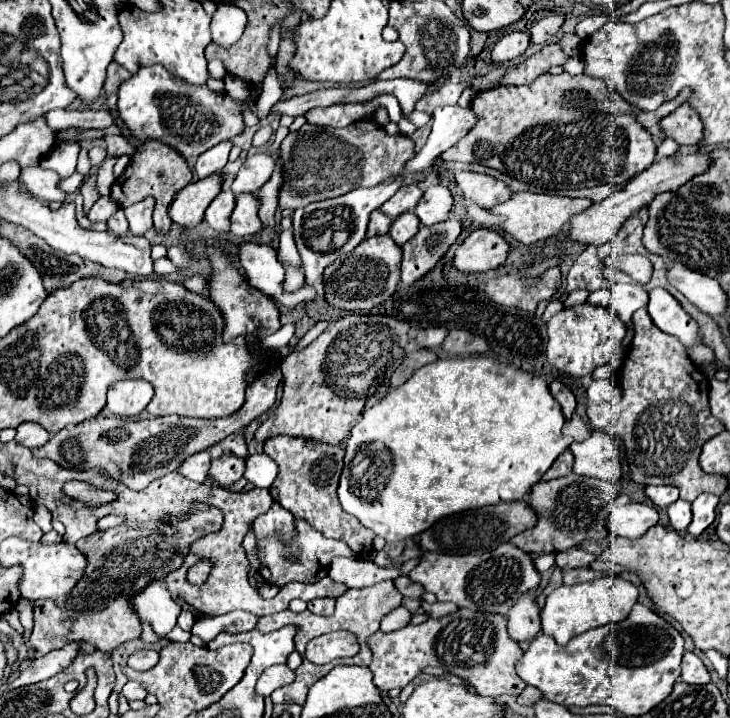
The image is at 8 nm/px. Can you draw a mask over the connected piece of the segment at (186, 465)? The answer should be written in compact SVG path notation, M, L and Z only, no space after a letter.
M202 451L202 453L194 453L190 455L180 467L178 471L196 481L196 483L204 483L206 481L206 475L208 475L208 469L210 469L210 453L208 451Z

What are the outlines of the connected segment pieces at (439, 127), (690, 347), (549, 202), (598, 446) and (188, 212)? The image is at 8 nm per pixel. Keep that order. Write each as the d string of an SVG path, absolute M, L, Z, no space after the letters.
M458 105L434 109L432 119L434 119L434 123L432 123L432 133L430 133L428 143L406 165L406 169L412 173L434 167L436 159L448 147L452 147L456 141L460 141L460 137L464 137L478 123L478 115L474 111L462 109Z
M652 289L646 309L648 309L650 319L654 321L654 325L660 331L678 337L682 341L682 345L686 347L688 355L696 363L714 359L712 349L706 347L702 337L698 335L698 325L694 323L694 319L684 313L680 303L668 291Z
M522 191L522 193L512 193L512 197L508 201L500 203L494 209L488 209L488 211L492 215L504 217L504 221L500 223L500 229L504 229L508 235L512 235L518 243L532 245L532 243L538 243L538 241L544 241L548 237L558 235L568 225L570 217L588 209L590 205L592 205L590 199L570 199L570 197Z
M592 431L592 435L582 443L572 443L570 451L574 455L574 473L586 477L598 477L610 483L622 479L620 449L606 431Z
M210 175L206 179L198 179L190 185L186 185L176 199L172 201L168 213L174 223L182 227L196 227L204 219L206 207L214 201L214 197L222 189L222 175Z

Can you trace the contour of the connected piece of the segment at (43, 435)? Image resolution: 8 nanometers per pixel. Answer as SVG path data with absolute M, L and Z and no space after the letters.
M32 421L18 425L16 431L18 431L18 433L16 433L16 443L24 445L24 447L28 447L28 449L32 449L32 447L42 447L42 445L50 439L50 433L48 433L42 425L32 423Z

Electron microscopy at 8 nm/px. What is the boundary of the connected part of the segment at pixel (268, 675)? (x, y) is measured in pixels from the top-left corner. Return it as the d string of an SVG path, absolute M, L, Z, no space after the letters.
M286 664L272 665L262 673L262 677L256 683L256 693L268 697L272 691L276 691L282 685L288 685L294 681L294 671L288 669Z

